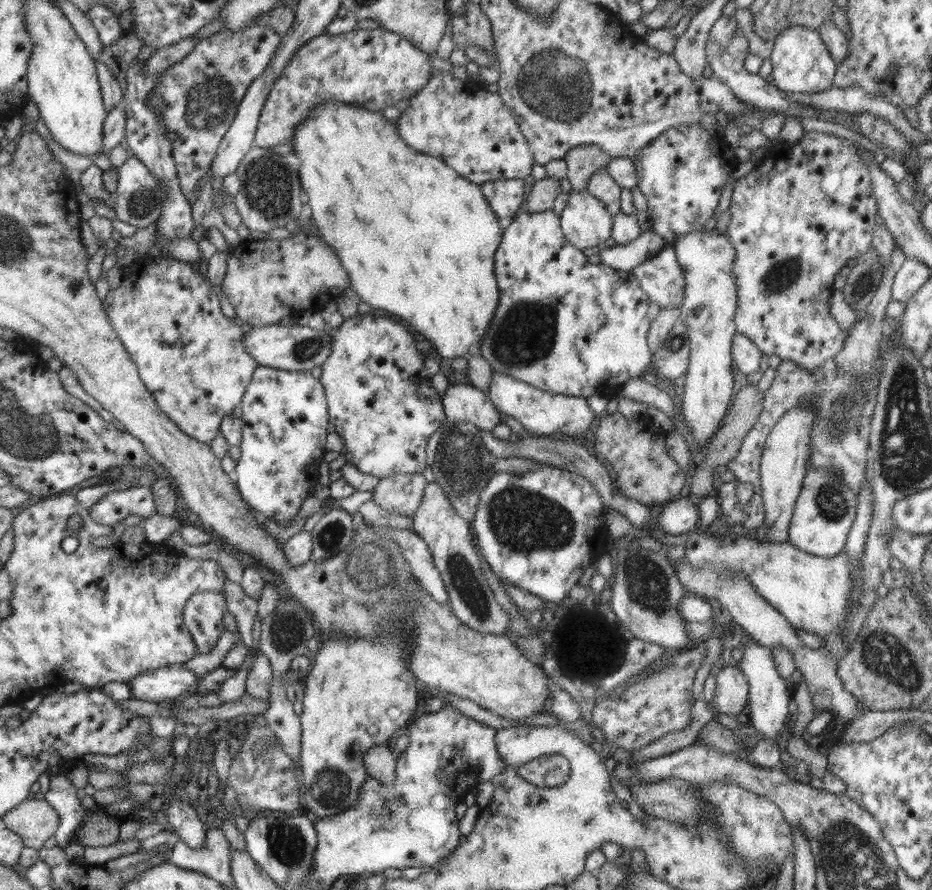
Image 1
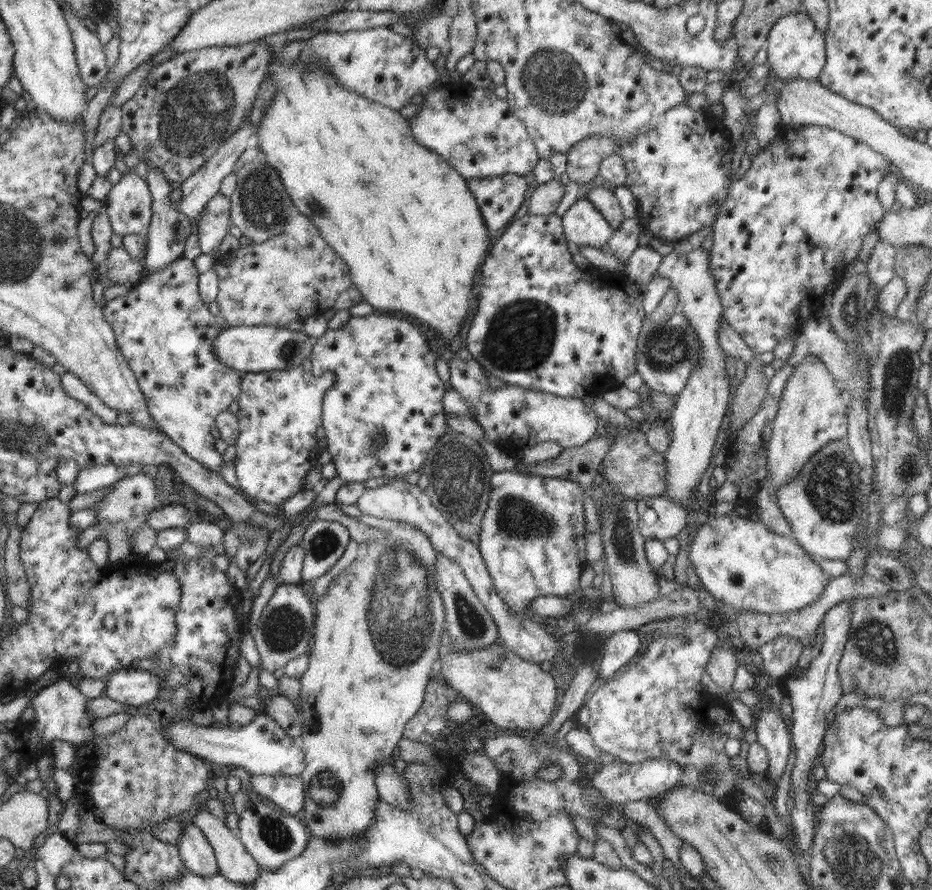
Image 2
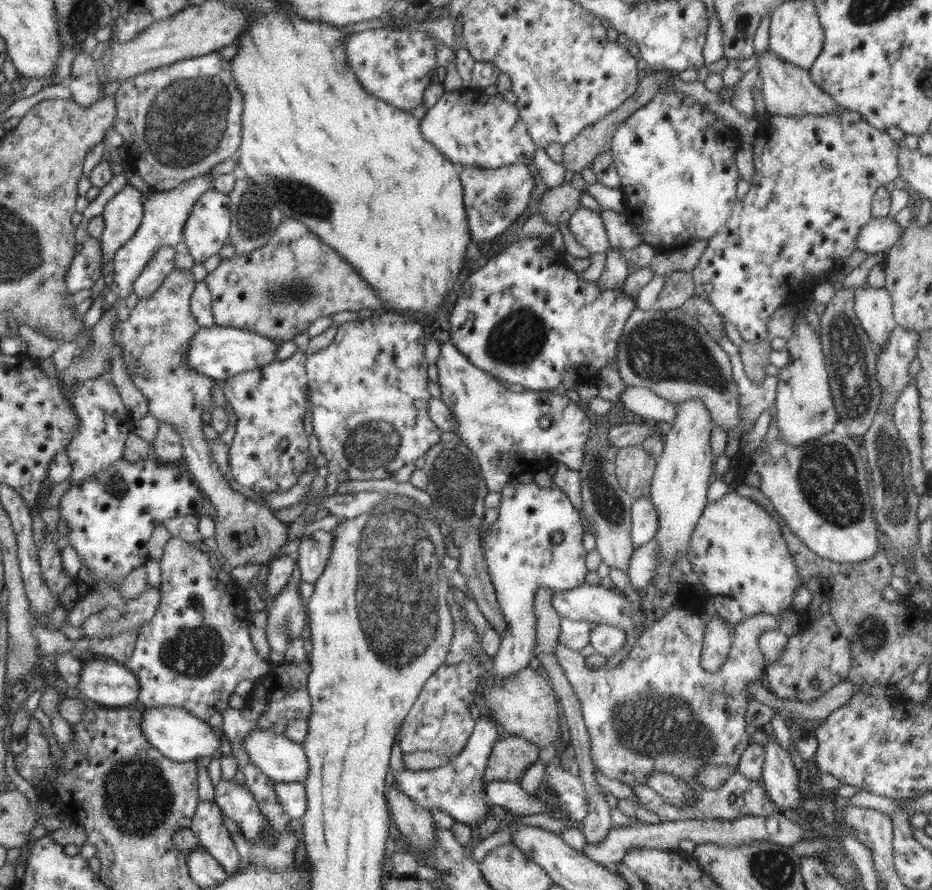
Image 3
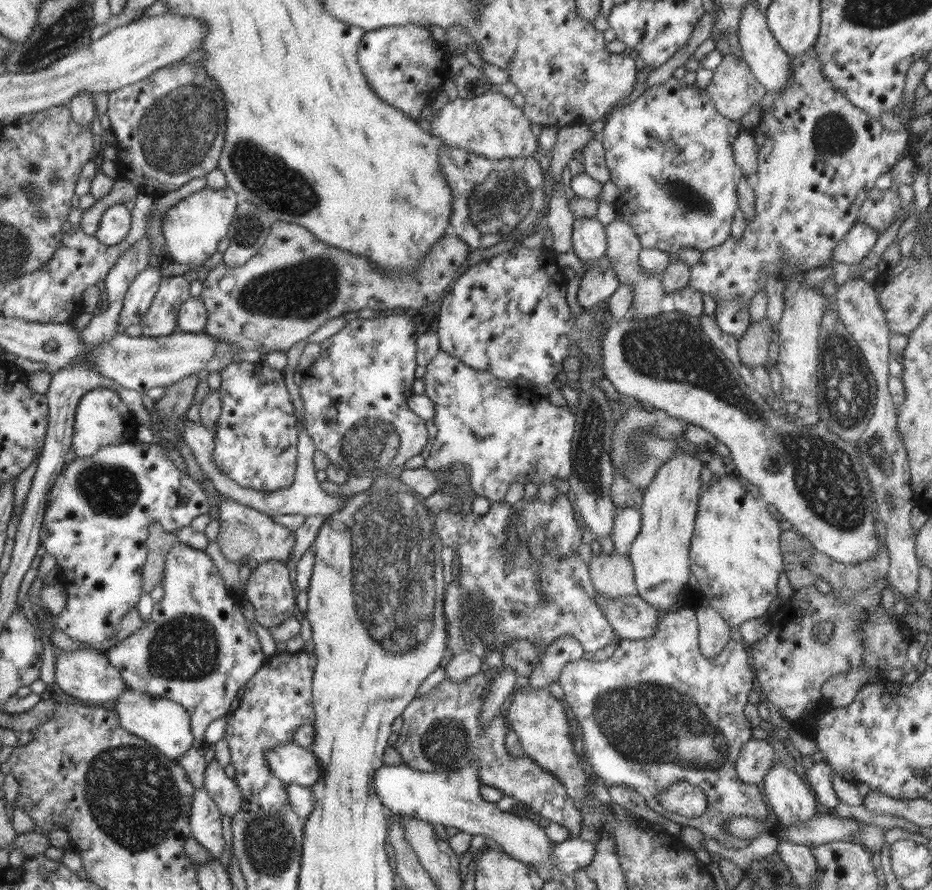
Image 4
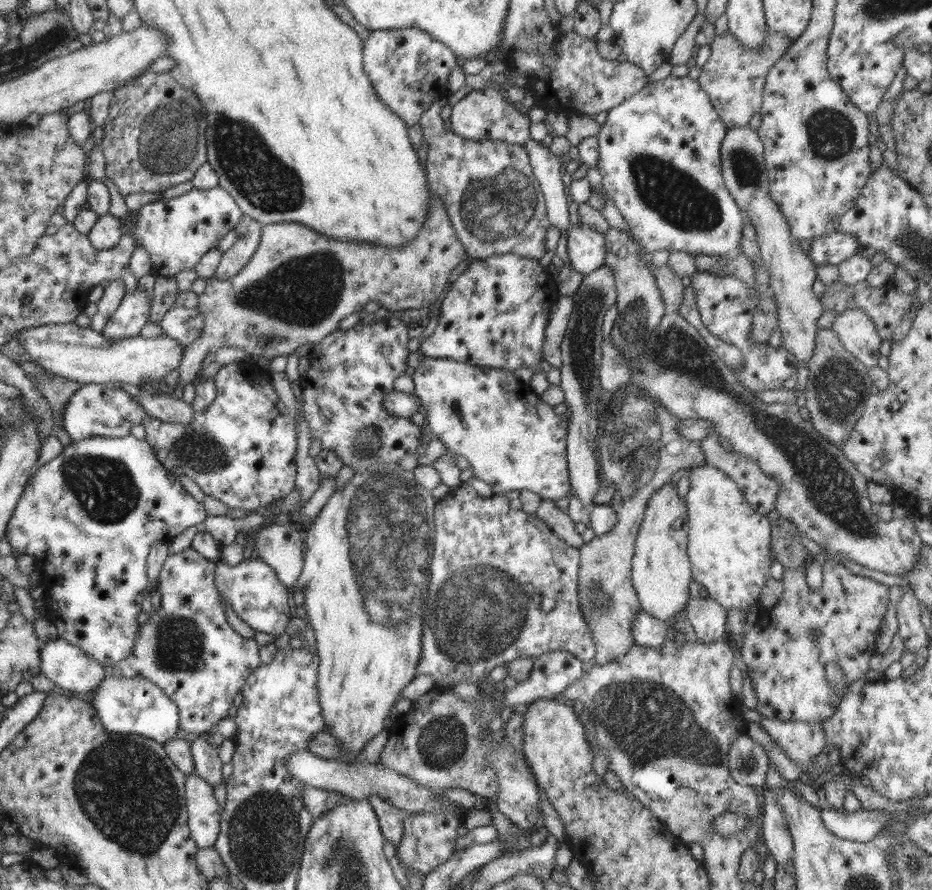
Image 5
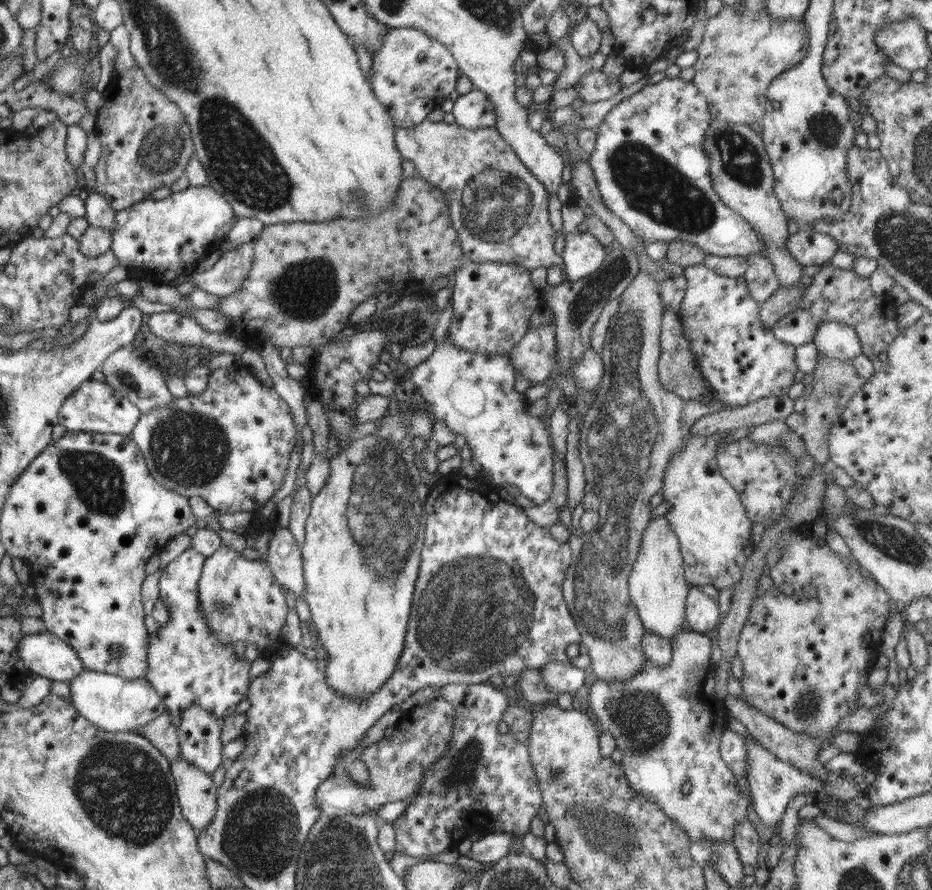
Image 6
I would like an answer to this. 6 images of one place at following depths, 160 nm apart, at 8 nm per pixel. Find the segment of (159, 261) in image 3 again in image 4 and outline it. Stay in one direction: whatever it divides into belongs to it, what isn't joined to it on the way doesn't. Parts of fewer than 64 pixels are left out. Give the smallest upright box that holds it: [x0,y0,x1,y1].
[119,259,165,328]

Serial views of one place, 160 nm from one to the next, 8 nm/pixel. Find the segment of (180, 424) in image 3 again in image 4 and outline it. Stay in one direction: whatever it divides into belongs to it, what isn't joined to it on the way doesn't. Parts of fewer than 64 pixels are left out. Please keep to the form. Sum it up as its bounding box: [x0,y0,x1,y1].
[142,275,294,564]

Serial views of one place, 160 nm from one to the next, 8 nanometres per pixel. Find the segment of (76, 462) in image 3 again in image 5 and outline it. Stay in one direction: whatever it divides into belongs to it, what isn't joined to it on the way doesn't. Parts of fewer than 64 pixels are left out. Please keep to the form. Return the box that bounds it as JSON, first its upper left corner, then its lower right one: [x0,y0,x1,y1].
[63,383,145,441]

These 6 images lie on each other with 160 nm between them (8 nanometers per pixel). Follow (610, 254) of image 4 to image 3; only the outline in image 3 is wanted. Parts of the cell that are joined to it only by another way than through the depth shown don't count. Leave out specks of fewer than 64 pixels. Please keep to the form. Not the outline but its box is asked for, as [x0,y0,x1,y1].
[599,208,642,252]

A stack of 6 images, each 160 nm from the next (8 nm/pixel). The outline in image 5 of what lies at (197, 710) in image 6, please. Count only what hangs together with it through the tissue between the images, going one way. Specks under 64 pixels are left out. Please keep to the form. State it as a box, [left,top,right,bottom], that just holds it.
[190,733,223,788]

